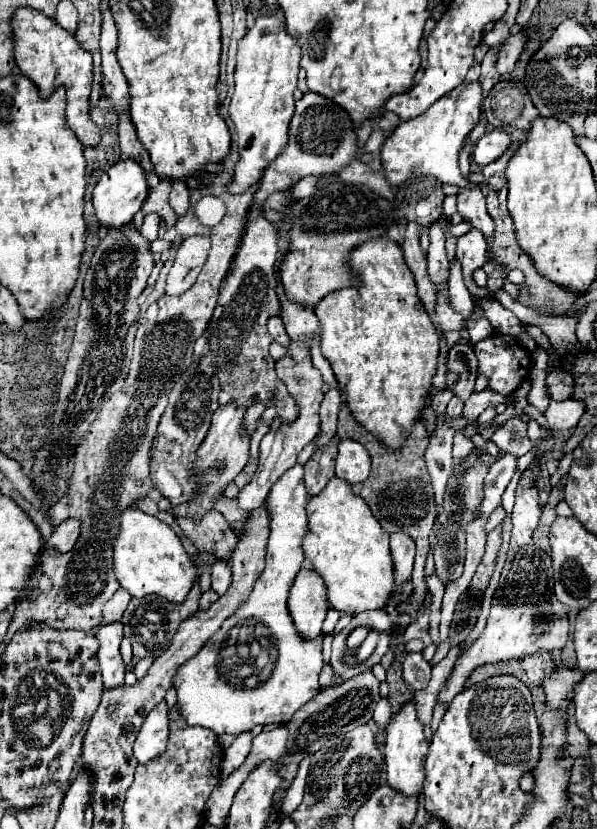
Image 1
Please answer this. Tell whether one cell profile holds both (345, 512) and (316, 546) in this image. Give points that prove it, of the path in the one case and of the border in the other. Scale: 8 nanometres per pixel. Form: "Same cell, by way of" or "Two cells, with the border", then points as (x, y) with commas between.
Same cell, by way of (334, 521), (324, 539)

